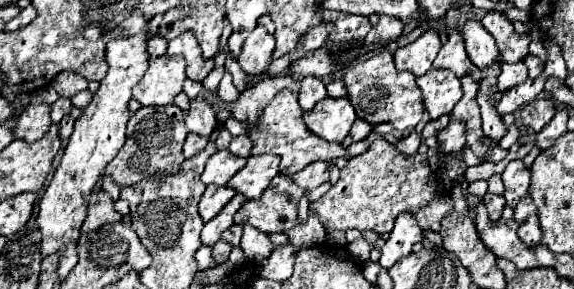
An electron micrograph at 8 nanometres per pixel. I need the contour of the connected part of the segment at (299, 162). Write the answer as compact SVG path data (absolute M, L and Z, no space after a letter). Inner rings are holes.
M287 89L279 91L273 101L263 107L263 111L259 113L259 119L255 123L255 127L249 129L249 139L253 141L253 149L251 155L261 155L261 153L275 153L281 157L281 173L283 175L293 175L297 171L301 171L307 163L313 161L331 161L337 157L345 157L349 159L345 147L341 147L339 143L329 143L325 139L319 139L315 133L307 131L305 123L303 123L303 111L297 103L297 93L291 93Z

